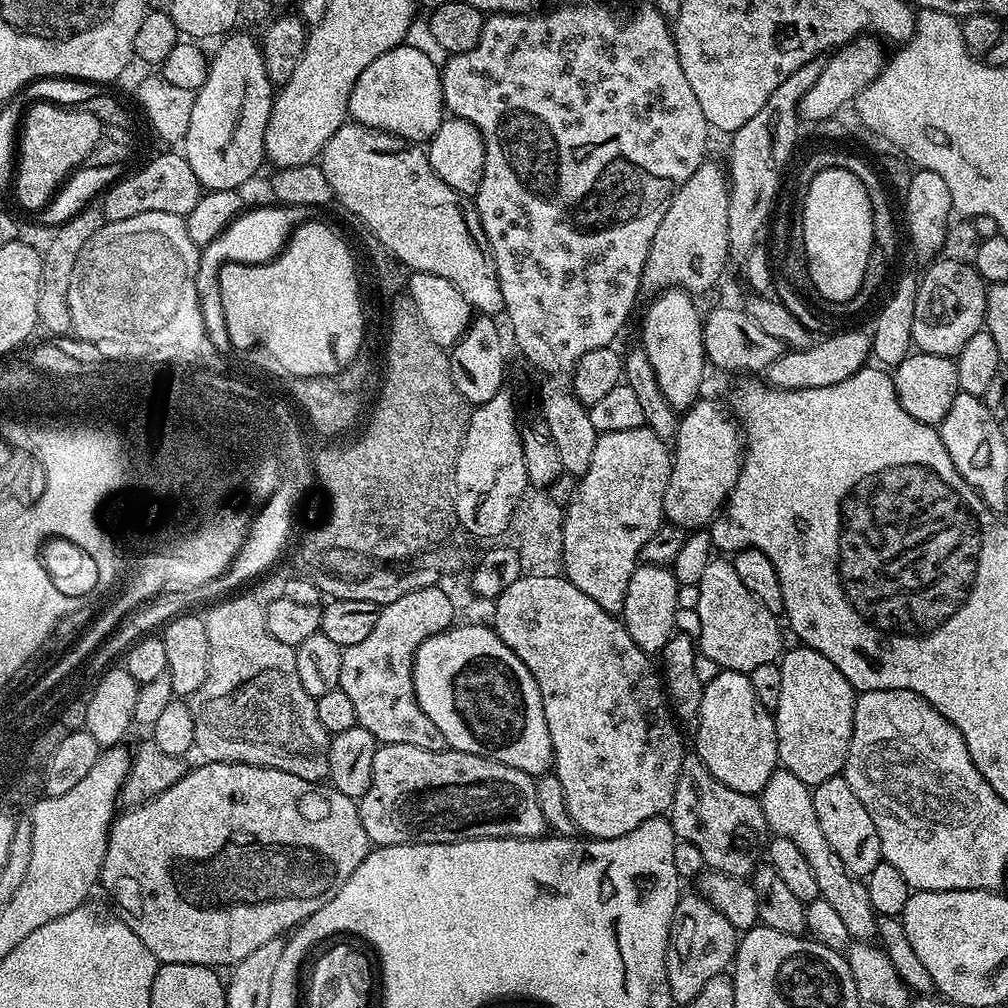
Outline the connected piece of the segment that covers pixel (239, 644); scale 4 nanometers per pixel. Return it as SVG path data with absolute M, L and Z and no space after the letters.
M240 595L221 599L209 607L203 617L206 642L210 642L210 662L206 682L202 682L187 701L194 718L195 751L200 751L205 761L214 764L253 764L286 770L286 774L294 774L294 778L327 781L330 733L318 718L316 697L306 694L302 682L298 682L295 647L278 642L278 638L269 634L262 604L252 596Z

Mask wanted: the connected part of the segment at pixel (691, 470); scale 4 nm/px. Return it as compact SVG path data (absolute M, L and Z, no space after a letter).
M701 398L680 416L672 473L664 495L664 518L669 525L685 530L711 525L738 482L744 455L742 429L733 413L725 405L724 408L716 400Z

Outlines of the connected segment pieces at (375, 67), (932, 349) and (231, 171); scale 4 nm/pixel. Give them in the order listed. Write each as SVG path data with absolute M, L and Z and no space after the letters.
M407 42L399 44L362 70L350 94L349 117L355 123L389 132L403 140L427 142L446 118L440 73L441 69L426 54L414 50Z
M940 258L929 263L927 268L928 273L919 277L912 342L926 354L955 358L962 346L966 346L966 342L985 327L986 283L970 264Z
M233 30L219 41L220 44L216 48L216 53L211 53L210 63L208 65L208 76L204 79L204 84L201 88L195 89L195 96L193 98L193 110L190 115L189 129L182 141L182 154L190 162L190 170L194 170L194 174L198 178L201 189L209 192L217 192L218 190L230 190L231 188L240 190L243 189L243 184L255 174L260 168L260 163L265 163L266 157L264 152L263 139L266 135L266 126L270 121L272 103L274 99L274 85L270 78L267 77L266 62L263 58L263 50L261 48L261 41L254 38L248 32L240 32L241 30Z

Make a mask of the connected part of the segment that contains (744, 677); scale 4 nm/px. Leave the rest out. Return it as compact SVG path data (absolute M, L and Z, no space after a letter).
M722 670L714 682L703 685L700 718L694 725L694 732L695 755L722 786L738 790L738 794L756 796L776 773L776 721L769 708L758 702L758 694L754 694L747 672Z

